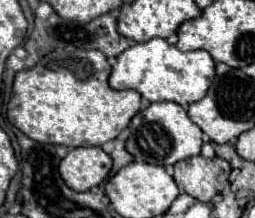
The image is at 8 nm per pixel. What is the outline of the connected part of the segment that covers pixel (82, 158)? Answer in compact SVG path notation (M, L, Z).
M98 146L74 148L60 162L58 170L72 190L86 192L108 178L112 170L112 158Z

